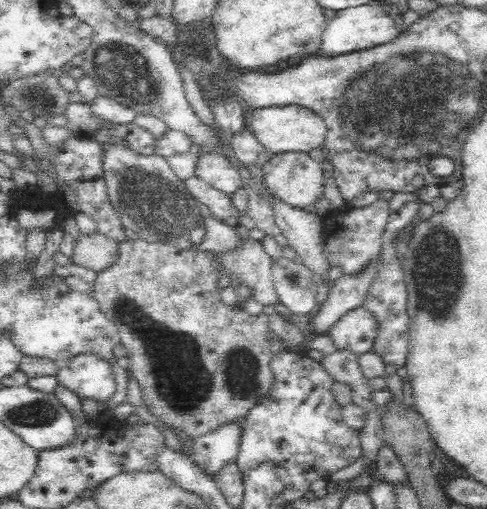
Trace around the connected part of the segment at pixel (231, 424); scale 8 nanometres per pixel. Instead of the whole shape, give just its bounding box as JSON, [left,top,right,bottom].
[192,420,242,476]

